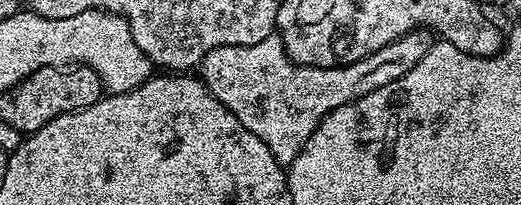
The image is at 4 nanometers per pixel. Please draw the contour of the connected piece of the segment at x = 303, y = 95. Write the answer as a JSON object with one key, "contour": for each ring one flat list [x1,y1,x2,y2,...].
{"contour":[[425,27,413,28,356,62,341,68,317,68,290,59,282,49,282,41,272,34,252,46,212,50,200,63,200,79,245,128,272,150,278,164,289,166,328,113,364,94,372,94,380,86,388,86,388,82,396,82,396,78,404,78,408,70,416,67,430,53,429,35]]}

